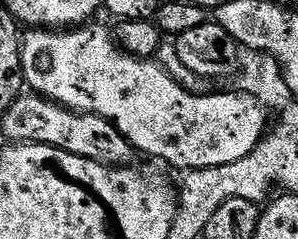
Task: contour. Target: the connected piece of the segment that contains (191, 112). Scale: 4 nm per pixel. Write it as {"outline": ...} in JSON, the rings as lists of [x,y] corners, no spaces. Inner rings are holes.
{"outline":[[[91,23],[89,26],[80,26],[75,30],[49,30],[37,29],[32,30],[28,36],[27,34],[21,41],[21,68],[24,76],[25,85],[37,95],[45,96],[46,99],[53,101],[55,104],[70,109],[76,113],[92,114],[102,117],[109,122],[113,122],[115,128],[119,130],[131,149],[135,153],[143,152],[144,155],[163,160],[166,164],[171,164],[174,168],[179,170],[189,170],[198,168],[222,167],[226,163],[236,163],[238,160],[244,159],[257,146],[258,141],[262,139],[264,133],[267,131],[268,123],[266,124],[267,109],[254,96],[249,96],[247,92],[239,92],[231,90],[231,92],[218,92],[215,96],[213,94],[195,95],[192,92],[186,92],[180,85],[172,80],[165,69],[157,62],[151,62],[149,59],[139,57],[133,53],[127,52],[114,38],[111,32],[104,26]]]}

